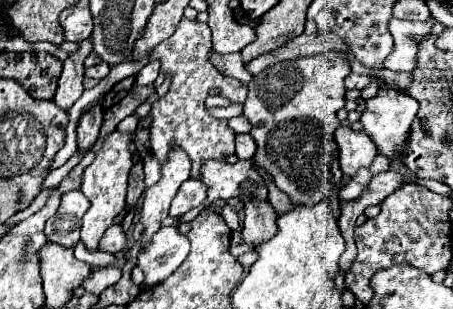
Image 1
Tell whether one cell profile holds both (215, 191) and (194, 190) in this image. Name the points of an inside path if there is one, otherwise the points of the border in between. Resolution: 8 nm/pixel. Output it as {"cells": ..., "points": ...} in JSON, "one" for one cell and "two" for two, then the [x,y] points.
{"cells":"two","points":[[181,217],[188,211],[196,207],[200,207],[203,204],[203,201],[207,199],[207,184],[199,179]]}

